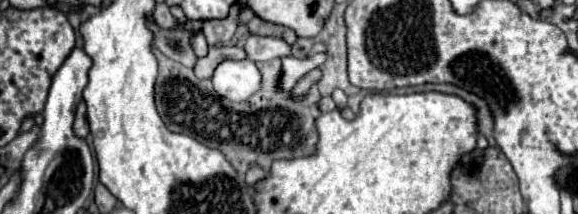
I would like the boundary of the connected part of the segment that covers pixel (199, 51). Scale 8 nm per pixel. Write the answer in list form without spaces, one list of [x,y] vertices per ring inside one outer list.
[[[197,32],[197,34],[195,34],[195,38],[191,40],[191,46],[193,46],[193,50],[195,50],[197,58],[207,56],[207,40],[205,40],[203,32]]]

